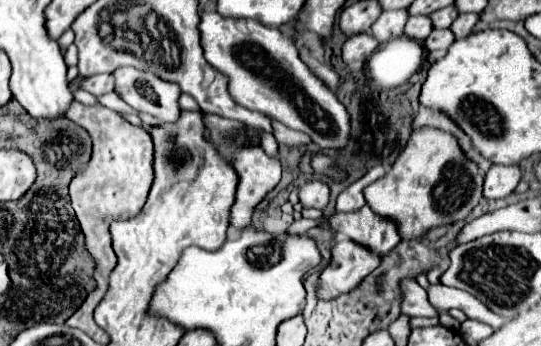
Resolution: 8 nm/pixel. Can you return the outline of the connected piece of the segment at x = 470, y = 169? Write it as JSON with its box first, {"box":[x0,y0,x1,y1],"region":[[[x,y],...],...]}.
{"box":[362,129,484,241],"region":[[[414,129],[392,169],[362,193],[374,213],[396,223],[402,241],[412,241],[434,227],[466,219],[482,199],[482,183],[484,177],[478,173],[476,163],[464,157],[456,137],[440,129]]]}

